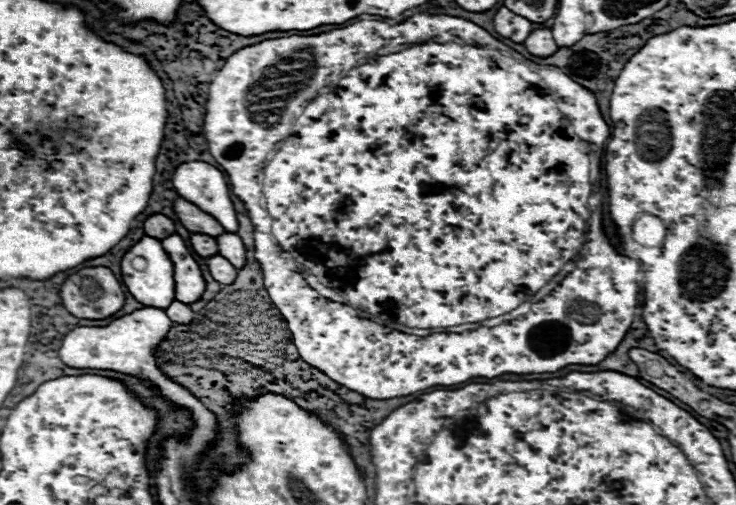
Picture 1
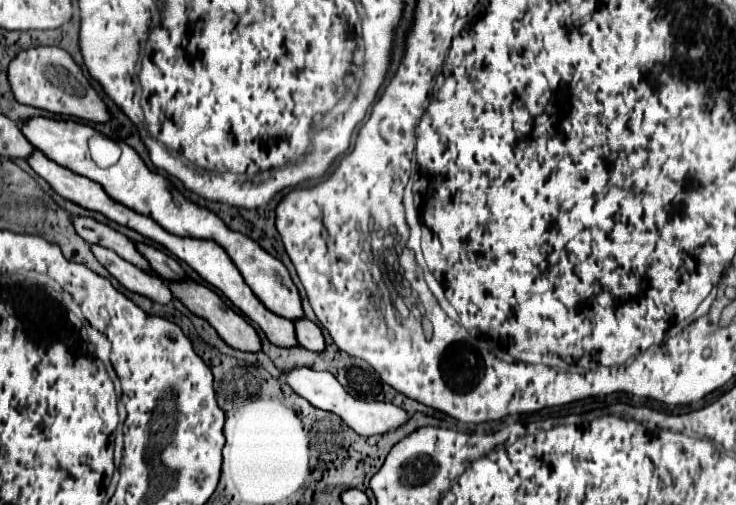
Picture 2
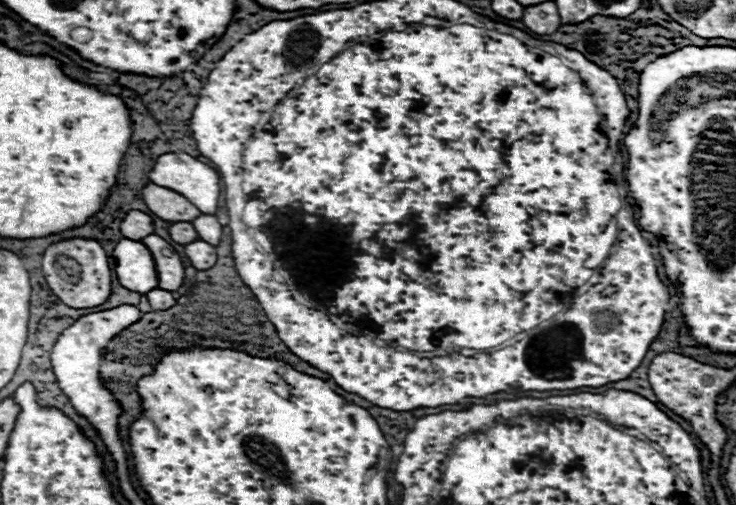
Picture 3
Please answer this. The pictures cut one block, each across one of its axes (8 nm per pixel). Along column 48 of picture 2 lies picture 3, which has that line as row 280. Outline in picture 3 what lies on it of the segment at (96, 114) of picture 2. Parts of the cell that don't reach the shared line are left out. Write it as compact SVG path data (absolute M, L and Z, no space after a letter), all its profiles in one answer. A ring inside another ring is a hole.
M62 240L50 246L42 258L48 288L70 308L94 308L112 294L112 270L102 246L94 240Z

